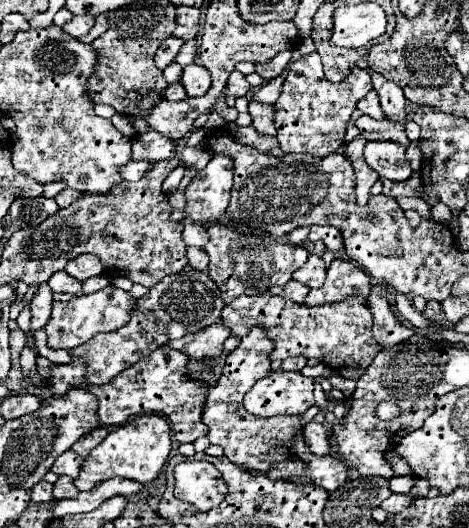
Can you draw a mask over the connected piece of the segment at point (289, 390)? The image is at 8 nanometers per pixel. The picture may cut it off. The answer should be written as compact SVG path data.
M272 371L246 393L244 407L258 417L302 415L314 405L314 381L302 373Z

